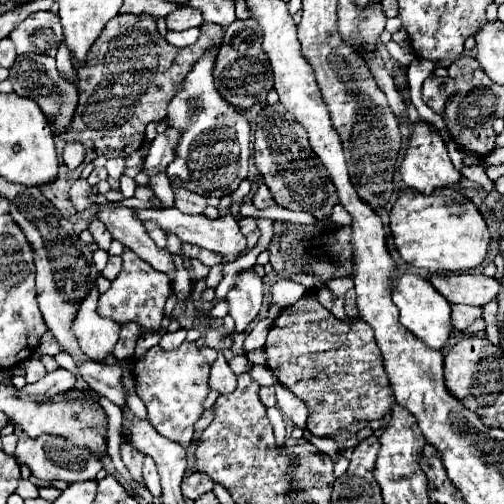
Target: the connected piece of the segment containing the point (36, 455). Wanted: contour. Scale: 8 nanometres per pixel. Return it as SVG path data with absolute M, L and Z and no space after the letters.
M20 433L14 457L18 459L20 465L28 465L34 477L44 481L54 481L54 479L60 479L66 483L88 481L88 479L96 479L96 473L102 469L102 461L98 459L98 455L94 455L92 451L86 451L84 447L78 447L76 443L70 443L68 439L54 437L54 435L28 437L26 433Z

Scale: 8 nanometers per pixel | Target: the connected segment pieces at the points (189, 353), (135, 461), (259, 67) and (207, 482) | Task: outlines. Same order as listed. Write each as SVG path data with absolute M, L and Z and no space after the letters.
M184 341L178 349L164 351L156 345L142 359L132 357L130 365L136 381L136 393L148 411L148 421L162 437L188 447L194 441L194 425L200 419L204 401L210 393L210 365L200 353L200 347L196 343Z
M122 439L122 459L124 459L124 465L126 465L126 469L130 471L132 479L134 479L138 485L144 487L142 459L140 459L140 453L138 453L134 447L130 447L130 445L126 443L126 439Z
M254 19L234 21L226 27L224 45L218 51L218 59L214 65L214 83L218 93L234 107L252 107L256 103L266 101L266 93L272 89L274 77L270 71L270 61L262 51L262 33Z
M192 473L182 481L182 495L184 499L196 499L202 493L210 491L214 487L214 481L206 473Z

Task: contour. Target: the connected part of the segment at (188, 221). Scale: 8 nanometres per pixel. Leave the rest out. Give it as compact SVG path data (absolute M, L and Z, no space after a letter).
M172 207L172 209L137 209L136 216L142 222L156 221L166 233L168 231L176 233L184 243L194 243L198 247L204 247L204 249L210 249L210 251L222 255L222 263L218 263L218 269L216 267L210 269L210 273L206 277L206 285L208 287L216 287L222 281L222 275L224 275L222 267L226 263L238 259L242 255L242 251L248 247L246 245L246 237L240 233L238 223L234 221L232 215L224 215L224 217L216 219L216 221L210 221L206 215L184 215L176 207Z

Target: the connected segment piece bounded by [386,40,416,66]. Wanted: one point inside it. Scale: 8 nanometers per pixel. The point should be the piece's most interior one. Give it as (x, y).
(405, 56)

